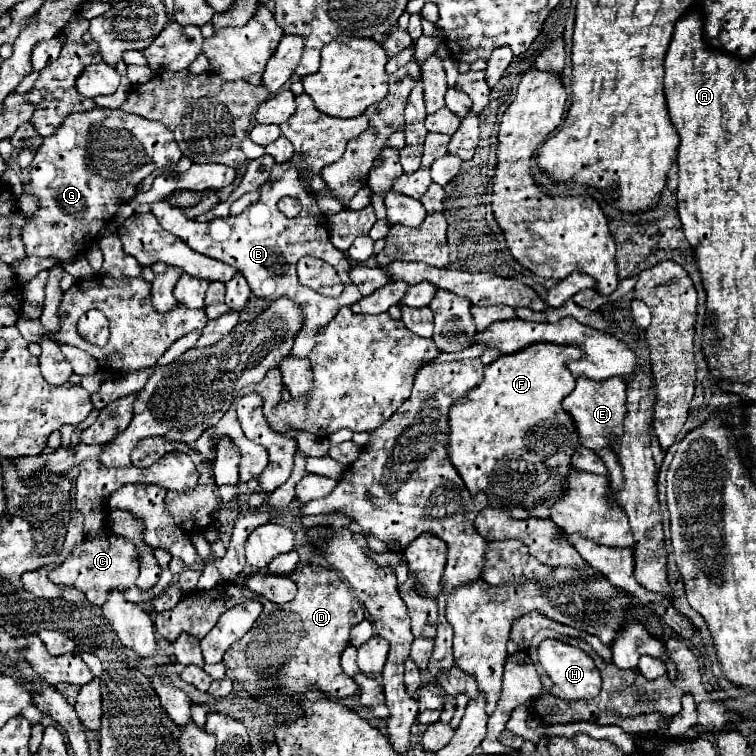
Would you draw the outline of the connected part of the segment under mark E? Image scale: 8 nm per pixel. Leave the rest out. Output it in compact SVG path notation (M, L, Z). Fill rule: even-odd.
M579 377L577 387L563 399L563 407L573 413L573 421L577 423L577 431L581 435L583 447L593 449L607 465L611 487L619 491L623 487L623 467L613 449L613 443L623 437L623 421L627 417L627 383L623 379L607 379L607 381L591 381Z

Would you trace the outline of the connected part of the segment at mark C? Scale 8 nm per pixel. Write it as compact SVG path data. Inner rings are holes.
M105 529L105 531L101 533L101 537L85 539L85 543L77 545L77 547L71 551L71 555L69 555L57 569L53 569L53 571L49 573L49 579L51 579L53 583L73 585L73 587L81 589L81 591L87 595L89 603L93 603L93 605L103 605L113 589L117 589L119 593L123 593L125 599L131 601L131 603L151 601L153 597L157 597L159 593L163 593L163 591L167 589L167 585L171 583L171 577L173 577L173 575L169 573L169 569L167 569L167 565L169 565L169 561L171 561L171 553L165 551L165 549L153 549L153 553L155 553L155 559L157 559L157 563L159 563L159 567L161 567L161 575L159 575L159 581L157 581L151 589L147 589L147 591L139 589L139 587L135 585L137 575L139 575L139 561L137 561L137 551L135 551L133 543L129 543L127 539L115 537L109 529Z

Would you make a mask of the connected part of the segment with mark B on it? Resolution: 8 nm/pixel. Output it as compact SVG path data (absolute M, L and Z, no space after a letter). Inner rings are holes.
M281 163L273 167L273 175L269 181L261 187L261 197L257 203L247 207L237 217L225 217L225 219L213 219L209 223L199 223L185 219L183 211L177 207L171 207L167 201L159 201L151 205L151 213L157 217L163 229L177 235L181 241L185 241L193 251L203 253L207 257L219 259L223 263L229 263L241 271L241 275L247 279L251 291L267 301L275 301L279 297L287 297L299 305L303 313L303 325L299 333L293 339L293 357L309 357L309 353L315 349L315 337L321 327L325 327L341 307L353 305L361 299L361 293L357 291L357 285L349 279L351 263L345 257L343 251L333 247L330 239L329 222L317 207L304 208L295 219L287 219L277 209L277 201L285 195L303 199L305 189L299 183L297 171L293 171L293 165ZM305 255L325 259L329 265L333 265L341 277L341 283L345 283L345 291L339 297L325 297L317 291L311 291L309 287L303 287L297 279L297 261Z

